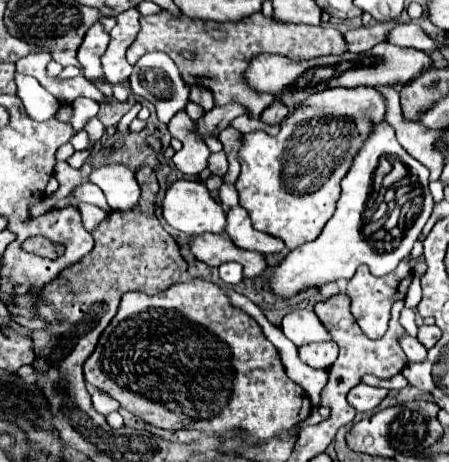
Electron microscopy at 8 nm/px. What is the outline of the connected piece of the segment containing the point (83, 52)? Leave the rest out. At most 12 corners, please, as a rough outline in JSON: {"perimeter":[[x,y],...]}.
{"perimeter":[[96,22],[78,50],[88,80],[102,80],[108,32]]}

